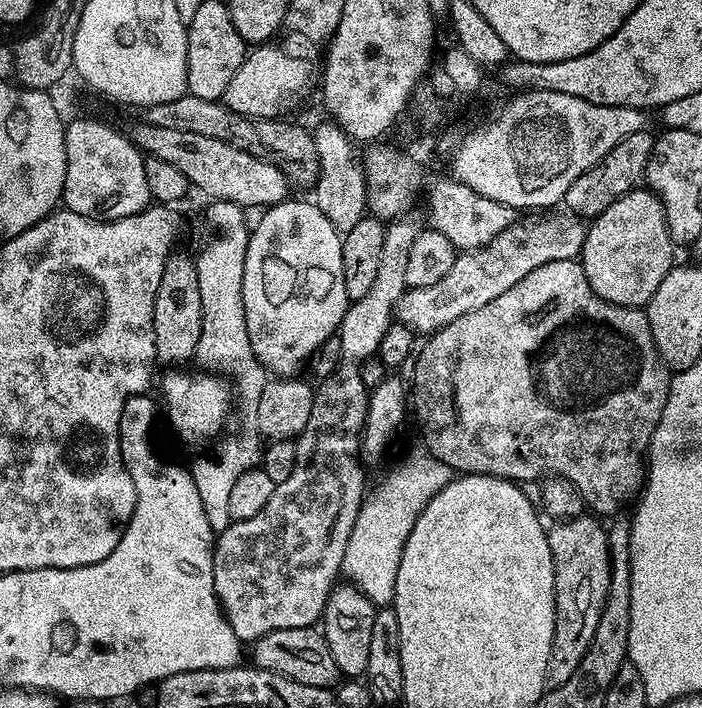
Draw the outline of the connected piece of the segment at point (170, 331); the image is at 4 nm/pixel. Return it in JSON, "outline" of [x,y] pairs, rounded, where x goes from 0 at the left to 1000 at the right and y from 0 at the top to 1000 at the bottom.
{"outline":[[[254,362],[241,366],[235,376],[219,427],[222,507],[245,514],[239,517],[261,516],[256,514],[261,508],[272,510],[282,494],[282,477],[288,477],[288,415],[279,391],[279,374],[272,366]]]}

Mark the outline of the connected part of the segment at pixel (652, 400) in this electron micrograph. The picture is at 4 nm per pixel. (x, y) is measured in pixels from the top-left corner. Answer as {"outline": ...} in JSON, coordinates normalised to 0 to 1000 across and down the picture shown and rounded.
{"outline":[[[825,366],[801,370],[778,370],[778,376],[766,376],[766,381],[755,381],[749,393],[732,398],[726,410],[709,415],[701,427],[692,427],[681,438],[670,438],[670,444],[658,444],[647,455],[608,476],[604,493],[591,504],[593,527],[584,537],[584,548],[593,552],[593,582],[598,586],[598,599],[610,605],[608,637],[624,645],[630,654],[655,669],[688,669],[714,672],[717,678],[741,681],[752,678],[758,667],[746,661],[746,650],[752,655],[782,655],[793,674],[811,678],[826,694],[826,705],[838,712],[845,725],[856,730],[872,729],[893,706],[913,699],[920,682],[920,645],[923,631],[929,627],[929,614],[943,590],[943,579],[949,579],[952,561],[953,521],[934,500],[929,482],[929,468],[922,439],[910,435],[887,435],[879,429],[863,427],[846,410],[840,410],[840,398],[835,398],[830,371]]]}

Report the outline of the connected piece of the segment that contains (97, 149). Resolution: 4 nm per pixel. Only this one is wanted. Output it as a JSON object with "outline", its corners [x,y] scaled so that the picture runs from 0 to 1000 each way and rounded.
{"outline":[[[104,167],[91,182],[94,195],[94,257],[88,288],[105,302],[145,311],[172,311],[204,299],[218,287],[208,263],[207,219],[177,192],[137,169]]]}

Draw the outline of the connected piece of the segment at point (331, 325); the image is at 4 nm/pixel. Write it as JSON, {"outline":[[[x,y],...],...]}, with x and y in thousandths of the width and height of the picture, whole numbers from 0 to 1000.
{"outline":[[[412,280],[403,282],[400,288],[386,290],[377,299],[382,301],[365,318],[362,315],[358,318],[353,329],[353,346],[348,355],[345,421],[350,438],[350,472],[356,472],[356,489],[362,489],[365,510],[376,518],[377,527],[393,534],[422,534],[429,530],[427,524],[432,523],[433,513],[437,508],[440,513],[456,496],[456,490],[480,473],[487,449],[493,444],[499,428],[493,415],[493,398],[487,393],[487,347],[484,346],[487,333],[486,329],[476,325],[476,319],[470,319],[470,311],[464,308],[464,302],[459,302],[459,297],[453,297],[453,291],[447,285],[439,284],[437,288],[433,282]]]}

